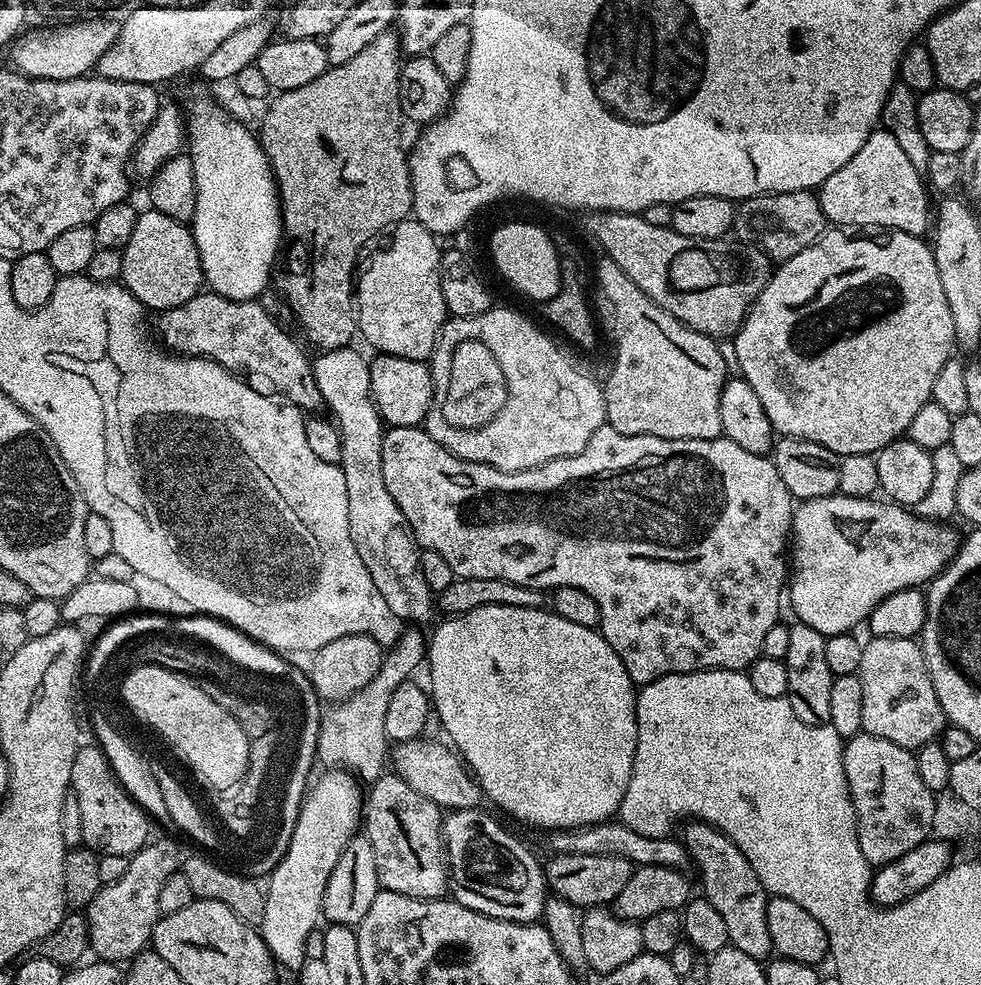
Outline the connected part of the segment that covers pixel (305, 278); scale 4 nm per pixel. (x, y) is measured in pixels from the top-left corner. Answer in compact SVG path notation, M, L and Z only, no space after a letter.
M389 30L378 34L378 38L374 38L374 42L369 42L356 57L350 58L350 62L333 64L322 74L318 74L318 78L314 78L314 82L306 82L306 86L298 86L294 90L286 90L273 95L267 105L269 108L265 110L264 117L260 120L258 137L276 177L276 186L280 196L280 221L284 223L284 235L282 237L282 268L284 264L284 273L280 276L280 288L284 291L284 296L288 299L293 314L300 319L300 324L304 327L309 342L317 344L317 349L320 350L349 347L353 343L352 335L354 337L357 335L358 321L354 307L354 277L358 272L356 255L359 254L360 247L367 240L374 239L383 228L385 230L391 229L400 221L407 220L412 216L412 179L408 170L406 144L404 148L403 142L400 141L400 127L405 127L406 124L402 114L402 106L398 102L398 78L400 77L401 63L402 49L399 31Z

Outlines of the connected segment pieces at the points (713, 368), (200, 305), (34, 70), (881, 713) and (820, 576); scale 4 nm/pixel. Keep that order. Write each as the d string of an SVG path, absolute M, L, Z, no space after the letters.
M604 258L601 261L601 264L596 268L596 276L600 279L600 288L604 291L605 298L612 303L612 320L616 323L616 361L613 362L612 369L608 372L608 381L603 381L602 384L606 423L614 430L631 436L653 436L654 438L666 438L667 440L721 439L722 418L720 417L718 398L722 398L722 386L724 381L729 379L729 375L726 370L726 362L722 362L722 354L718 354L717 341L713 337L696 332L692 328L687 328L678 318L674 318L669 312L658 307L645 292L638 290L638 286L634 286L634 282L630 282L630 278L626 278L626 274L613 260Z
M201 290L190 302L177 308L167 308L159 313L156 328L160 331L163 347L176 354L190 356L203 356L220 364L233 374L239 374L247 379L254 390L268 394L275 393L287 403L296 405L301 410L316 410L322 404L318 382L312 373L312 360L310 356L300 349L300 344L288 332L280 329L280 324L260 305L259 299L231 300L220 296L211 290Z
M104 14L91 18L72 18L69 24L56 24L53 28L36 28L33 32L25 31L16 37L10 45L12 52L11 67L23 72L25 76L34 76L43 80L69 80L87 76L96 67L96 63L106 54L118 38L119 23Z
M872 636L869 641L864 644L858 673L862 682L863 731L909 750L933 743L944 731L946 717L924 661L924 649L915 639Z
M827 496L826 498L810 498L799 501L795 505L792 513L792 530L790 533L790 587L787 589L787 599L792 599L792 612L795 619L806 626L814 626L814 630L821 632L826 638L837 636L843 632L852 632L856 627L863 625L867 621L868 615L882 602L882 598L888 598L890 594L896 594L898 590L907 588L920 588L927 585L936 575L946 567L956 556L956 551L962 543L961 533L956 533L951 528L951 523L938 520L929 520L923 515L917 514L907 507L894 504L884 498L850 498L849 496Z

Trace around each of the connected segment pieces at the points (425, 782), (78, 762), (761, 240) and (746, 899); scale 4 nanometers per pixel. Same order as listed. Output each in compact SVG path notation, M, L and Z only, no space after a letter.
M428 739L407 740L391 749L390 764L391 767L392 764L396 767L393 768L395 775L400 776L406 786L418 790L422 798L430 798L430 802L434 802L442 810L457 812L467 808L479 809L486 797L475 776L447 743L439 744L436 740Z
M95 743L77 747L72 767L72 782L70 791L78 798L78 810L82 810L83 847L89 848L97 856L127 856L136 855L145 844L149 843L148 828L150 821L147 814L128 797L128 792L118 782L106 754Z
M815 191L806 192L768 192L764 196L751 196L749 200L739 201L736 208L736 219L734 221L737 229L744 228L744 232L753 245L759 246L767 252L773 261L783 262L794 254L806 250L814 241L826 231L824 211L820 205L819 195Z
M688 822L683 828L682 843L686 846L691 863L700 867L700 884L704 887L703 899L708 900L710 906L714 906L714 910L718 910L718 914L722 914L723 920L726 921L729 945L742 950L744 954L755 960L767 959L773 953L770 930L766 921L766 906L770 897L759 881L753 866L747 861L746 854L742 854L742 850L738 850L738 846L734 846L734 842L730 842L730 838L726 838L726 834L722 834L714 826L703 822Z

